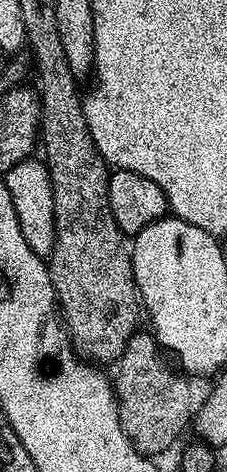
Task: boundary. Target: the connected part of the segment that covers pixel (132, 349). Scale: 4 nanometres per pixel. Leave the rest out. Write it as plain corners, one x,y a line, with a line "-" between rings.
138,332
131,336
131,340
127,340
115,363
117,411
123,424
123,432
127,432
131,444
135,444
140,454
150,456
163,453
184,432
188,422
190,425
195,414
190,379
182,376
176,369
173,371
161,359
161,354
163,355
162,347
152,333

